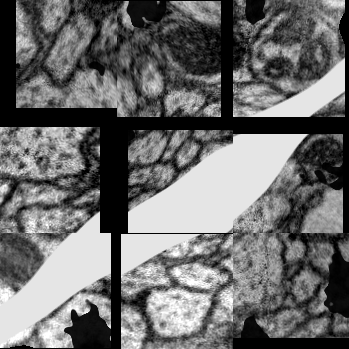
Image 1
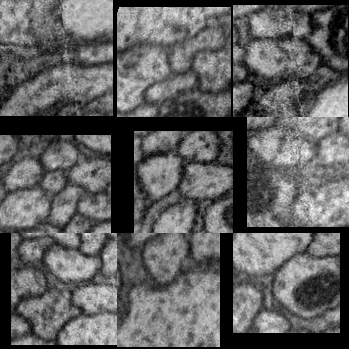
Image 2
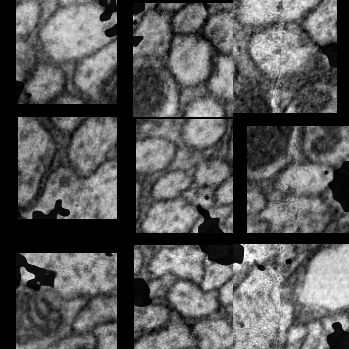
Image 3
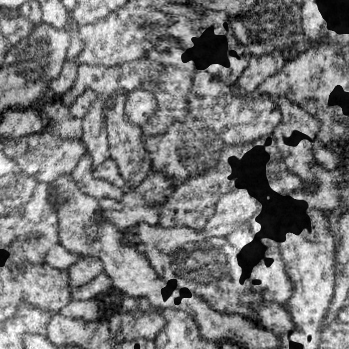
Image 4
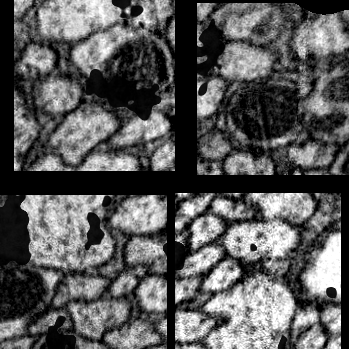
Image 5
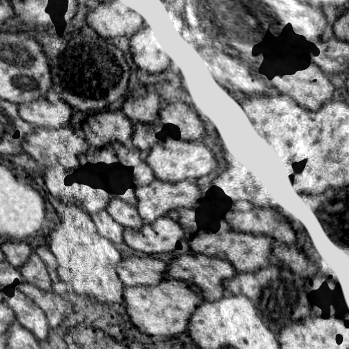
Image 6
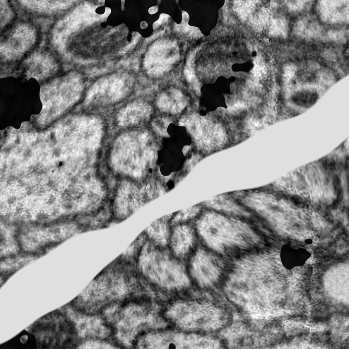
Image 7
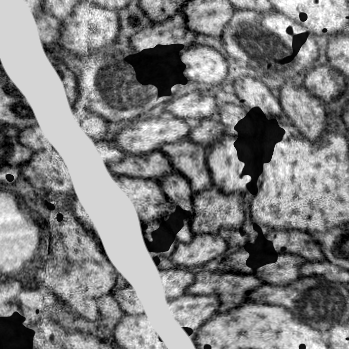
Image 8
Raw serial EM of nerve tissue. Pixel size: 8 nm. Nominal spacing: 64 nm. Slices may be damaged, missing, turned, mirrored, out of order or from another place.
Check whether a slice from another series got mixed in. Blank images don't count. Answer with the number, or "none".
4

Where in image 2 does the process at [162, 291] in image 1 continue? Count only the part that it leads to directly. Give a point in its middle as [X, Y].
[88, 340]

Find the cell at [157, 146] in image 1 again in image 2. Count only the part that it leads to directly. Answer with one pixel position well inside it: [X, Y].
[25, 209]

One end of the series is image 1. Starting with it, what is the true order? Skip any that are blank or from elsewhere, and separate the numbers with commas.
1, 5, 6, 3, 8, 7, 2

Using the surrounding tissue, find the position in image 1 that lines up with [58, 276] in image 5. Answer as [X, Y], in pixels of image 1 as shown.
[8, 185]

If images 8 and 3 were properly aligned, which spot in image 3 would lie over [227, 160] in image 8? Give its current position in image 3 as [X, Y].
[174, 218]

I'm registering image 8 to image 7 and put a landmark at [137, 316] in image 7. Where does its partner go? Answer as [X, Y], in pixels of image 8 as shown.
[225, 285]

